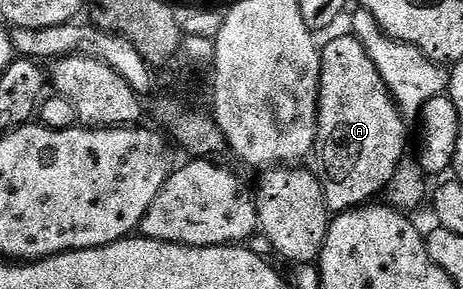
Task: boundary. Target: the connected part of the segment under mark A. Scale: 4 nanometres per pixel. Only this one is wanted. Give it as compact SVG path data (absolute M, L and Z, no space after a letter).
M345 34L336 36L328 45L323 45L320 53L320 97L314 156L315 159L320 159L318 175L320 184L324 187L324 202L329 213L339 214L349 208L359 208L387 189L406 156L404 127L406 121L400 114L400 108L388 93L374 62L370 62L370 54L366 54L362 42L351 34Z

